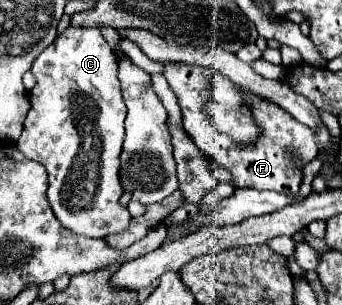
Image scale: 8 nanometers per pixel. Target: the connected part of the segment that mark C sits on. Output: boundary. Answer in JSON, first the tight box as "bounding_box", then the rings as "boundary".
{"bounding_box":[17,27,129,239],"boundary":[[[67,27],[65,33],[51,43],[33,63],[37,85],[29,91],[31,109],[23,123],[23,133],[17,141],[21,153],[41,163],[49,173],[47,197],[55,217],[63,227],[77,235],[101,239],[111,233],[121,233],[129,225],[129,211],[119,203],[123,195],[119,177],[119,155],[125,139],[123,121],[127,107],[121,97],[117,79],[117,57],[103,39],[99,29]]]}

